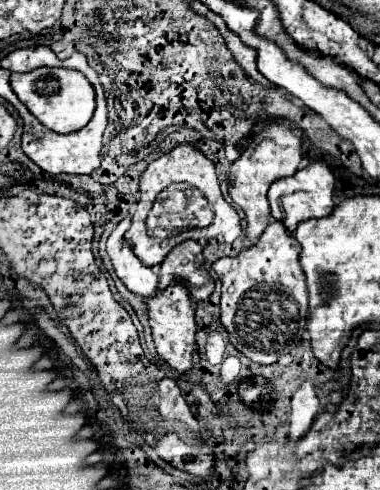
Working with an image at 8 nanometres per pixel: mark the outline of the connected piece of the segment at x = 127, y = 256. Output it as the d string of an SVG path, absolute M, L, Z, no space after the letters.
M129 213L119 221L119 225L113 229L113 233L107 239L107 253L113 263L113 269L117 277L125 283L129 291L133 291L139 297L149 297L157 291L157 273L153 273L151 267L139 263L139 257L131 251L131 247L125 241L125 231L129 229L131 219Z

